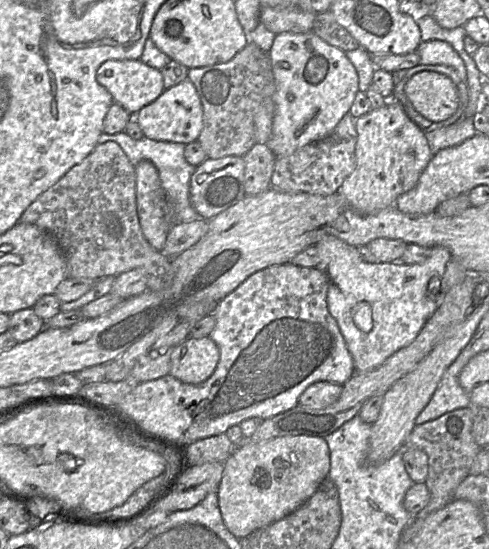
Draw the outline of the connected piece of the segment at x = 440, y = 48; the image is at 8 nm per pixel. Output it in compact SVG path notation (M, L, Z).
M445 41L421 42L416 50L420 57L419 65L445 65L454 68L463 81L467 81L467 71L463 59Z

